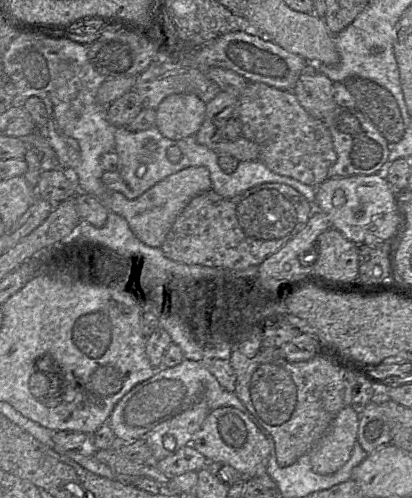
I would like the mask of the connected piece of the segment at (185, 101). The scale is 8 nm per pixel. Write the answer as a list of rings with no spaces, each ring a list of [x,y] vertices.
[[[191,93],[167,96],[156,108],[155,126],[171,140],[195,134],[206,119],[206,103]]]

